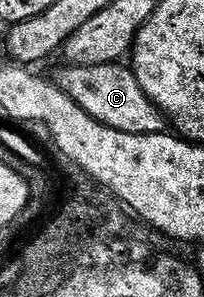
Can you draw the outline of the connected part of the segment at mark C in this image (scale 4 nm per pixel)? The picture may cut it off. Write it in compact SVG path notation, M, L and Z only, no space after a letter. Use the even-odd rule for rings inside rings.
M122 64L105 66L71 65L62 74L61 89L74 105L98 123L130 135L160 134L165 131L165 115L143 92L133 71Z

